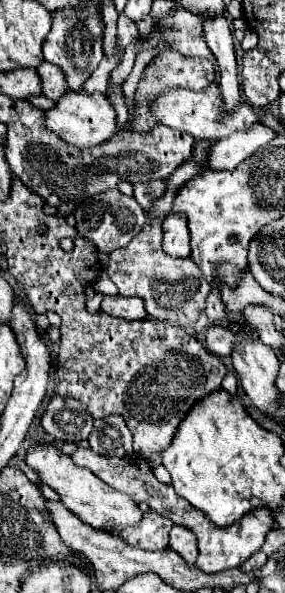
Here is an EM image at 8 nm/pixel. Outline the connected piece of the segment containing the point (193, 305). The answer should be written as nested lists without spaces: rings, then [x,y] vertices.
[[[148,220],[146,226],[124,246],[110,254],[106,268],[112,282],[118,286],[122,296],[138,296],[146,304],[148,316],[162,322],[176,322],[182,328],[192,326],[202,310],[206,308],[206,298],[210,294],[210,284],[202,278],[202,270],[194,266],[188,258],[170,258],[162,250],[162,224],[160,220]]]

